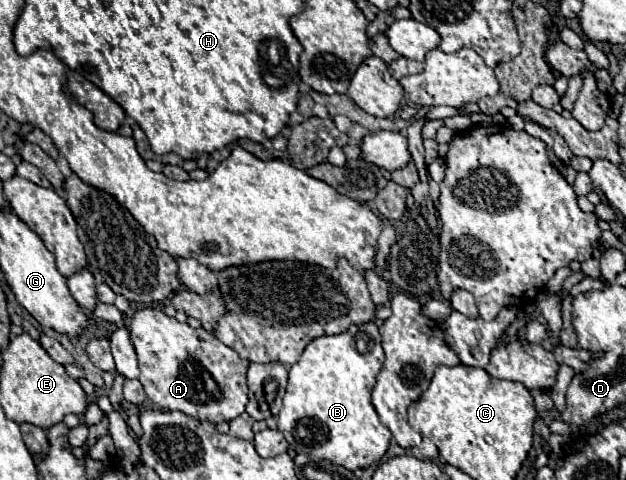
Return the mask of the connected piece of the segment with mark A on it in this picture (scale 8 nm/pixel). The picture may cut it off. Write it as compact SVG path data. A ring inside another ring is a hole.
M154 307L138 309L128 319L128 329L140 365L138 381L148 399L160 409L182 411L212 423L232 421L244 413L248 403L248 361L240 359L234 349L218 341L214 333L202 327L192 329L188 323L180 323Z

